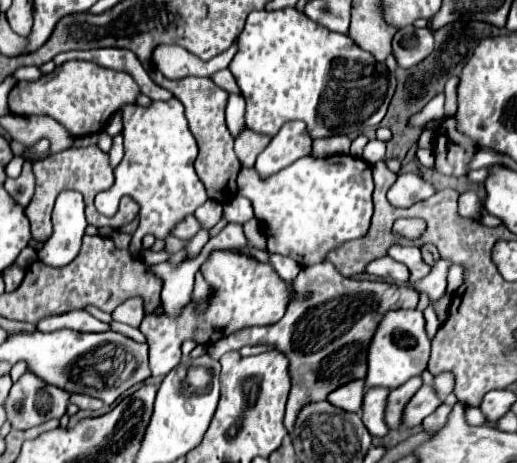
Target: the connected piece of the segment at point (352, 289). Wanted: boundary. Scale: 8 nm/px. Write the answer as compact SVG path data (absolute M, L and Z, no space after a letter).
M325 262L321 266L301 268L299 276L293 282L293 290L295 290L295 300L289 304L281 322L277 322L273 326L257 326L257 328L239 330L231 336L225 336L210 344L207 349L207 354L214 359L219 359L227 352L239 351L244 346L275 346L279 352L283 352L289 358L289 376L291 376L291 384L293 384L289 404L287 404L287 414L285 414L285 428L289 434L293 434L297 416L307 404L323 402L323 400L327 400L327 396L333 390L337 390L353 380L363 380L367 376L369 344L371 344L375 330L377 330L379 322L383 320L383 316L393 308L395 310L401 310L401 308L415 310L417 300L419 300L419 294L407 286L345 278L339 274L339 270L331 262Z

